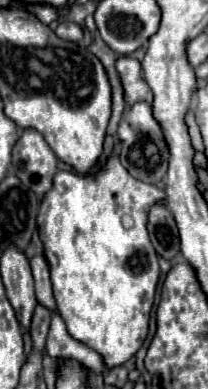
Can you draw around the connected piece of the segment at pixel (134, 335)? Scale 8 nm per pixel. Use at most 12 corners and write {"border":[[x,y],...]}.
{"border":[[59,170],[39,238],[57,310],[107,368],[147,336],[163,190]]}

